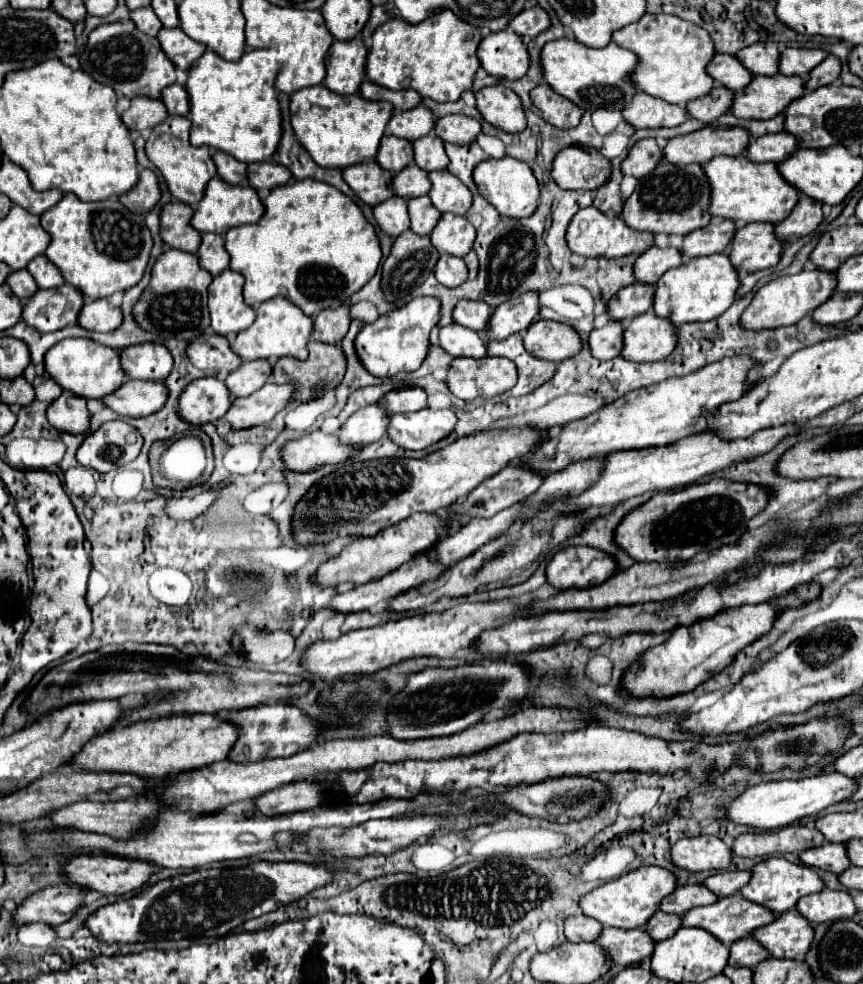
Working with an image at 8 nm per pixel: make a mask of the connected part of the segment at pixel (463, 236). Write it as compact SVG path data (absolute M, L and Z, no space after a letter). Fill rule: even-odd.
M444 213L430 233L430 241L434 243L438 253L448 253L454 257L464 257L476 239L476 229L466 217L458 217L452 213Z

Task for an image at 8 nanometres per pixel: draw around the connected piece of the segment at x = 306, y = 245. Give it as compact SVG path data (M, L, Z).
M316 179L292 181L282 187L274 187L274 191L262 199L262 205L264 215L258 223L234 227L224 237L224 247L230 255L228 269L244 275L242 295L246 305L256 309L266 299L282 295L300 307L308 317L314 317L322 309L336 307L374 277L382 259L374 227L368 225L360 207L338 189Z

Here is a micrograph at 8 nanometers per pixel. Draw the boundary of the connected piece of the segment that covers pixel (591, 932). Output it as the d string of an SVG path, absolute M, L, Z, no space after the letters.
M572 915L564 919L564 935L572 943L594 941L602 931L602 925L586 915Z

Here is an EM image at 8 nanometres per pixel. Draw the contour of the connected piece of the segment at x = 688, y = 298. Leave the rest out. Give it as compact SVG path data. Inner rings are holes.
M710 255L710 257L694 257L684 259L680 267L674 267L662 275L656 283L652 309L658 317L668 319L674 327L694 321L710 321L722 315L734 301L734 295L740 287L738 273L730 265L728 255Z

